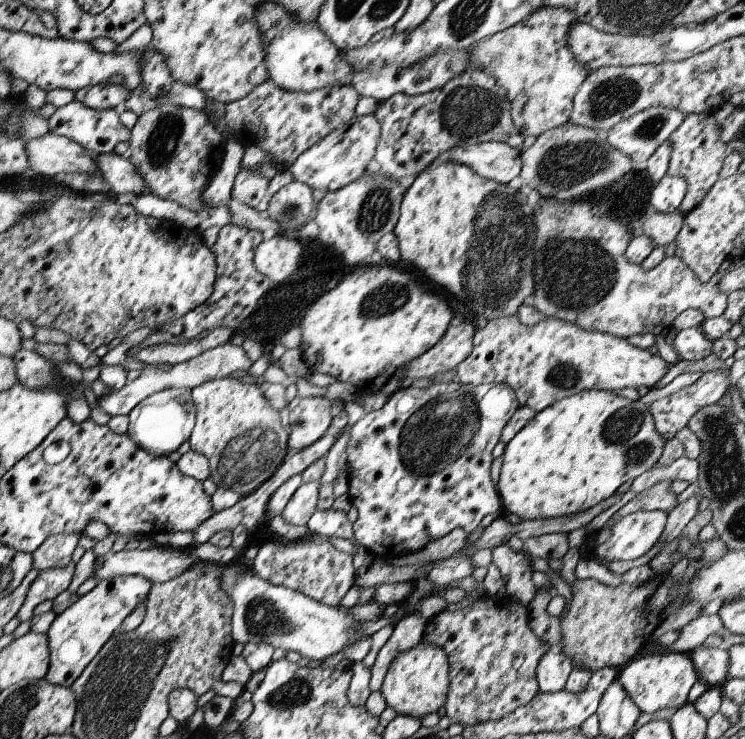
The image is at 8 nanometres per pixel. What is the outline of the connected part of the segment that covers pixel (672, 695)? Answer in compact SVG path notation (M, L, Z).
M666 651L637 655L626 668L620 670L616 681L628 692L638 709L644 713L654 713L665 708L684 707L691 689L699 679L699 673L688 654Z

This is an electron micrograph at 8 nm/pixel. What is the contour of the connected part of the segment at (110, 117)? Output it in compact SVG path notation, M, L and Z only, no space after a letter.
M74 100L67 106L55 109L49 119L49 130L53 134L64 136L80 144L83 148L90 150L94 156L115 153L116 146L128 142L131 138L131 130L122 125L119 116L119 108L95 110Z

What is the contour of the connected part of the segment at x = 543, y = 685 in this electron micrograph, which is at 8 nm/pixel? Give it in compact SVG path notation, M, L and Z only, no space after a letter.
M551 648L540 658L536 668L539 691L559 692L565 688L570 672L575 668L573 660L560 650Z

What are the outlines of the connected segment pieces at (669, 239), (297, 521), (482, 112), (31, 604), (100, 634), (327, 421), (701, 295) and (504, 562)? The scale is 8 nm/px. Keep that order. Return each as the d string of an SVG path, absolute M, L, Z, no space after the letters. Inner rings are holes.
M680 211L674 213L650 214L641 216L644 220L642 228L648 239L657 246L667 247L679 236L684 223L684 214Z
M311 481L310 483L303 483L294 492L285 510L281 513L289 524L295 526L307 525L312 514L317 512L320 486L320 481Z
M480 68L460 74L460 77L452 78L452 81L440 89L424 95L394 94L388 101L380 102L373 114L381 125L381 136L374 159L381 167L382 173L396 180L404 176L417 176L436 158L447 157L448 152L457 147L467 148L471 145L497 141L522 150L526 138L513 124L506 90L498 86L497 81Z
M71 562L69 566L56 569L45 569L38 573L38 577L28 590L26 601L22 604L18 618L24 622L33 616L36 606L39 606L46 600L53 601L62 592L67 589L74 574L75 563Z
M121 575L103 579L78 602L58 614L47 633L49 670L44 680L52 685L72 687L92 662L102 646L120 629L124 618L143 601L146 602L152 583L142 576Z
M295 397L287 406L290 409L290 437L288 449L301 450L314 445L328 434L333 420L331 404L324 397Z
M548 197L543 198L543 202L538 210L533 210L533 218L535 225L535 236L533 238L533 254L535 257L535 268L533 272L534 280L534 308L540 311L543 316L555 317L570 323L581 324L584 328L590 331L602 331L615 335L616 337L623 337L628 339L633 335L640 334L652 334L654 337L657 335L666 334L673 328L676 318L684 313L686 310L694 309L700 310L704 314L705 320L711 320L712 318L718 318L726 311L727 308L727 296L722 293L719 288L720 280L725 276L726 272L718 272L710 278L709 282L701 282L698 276L678 257L670 255L662 260L658 266L652 269L644 269L641 263L632 263L628 261L626 257L626 250L632 238L632 229L624 224L622 218L612 218L612 216L596 216L594 208L588 202L572 202L572 201L558 201L556 198Z
M506 542L491 549L491 560L506 578L505 597L528 607L537 592L529 556L523 551L516 552Z

